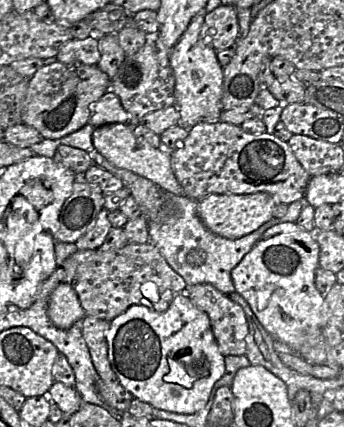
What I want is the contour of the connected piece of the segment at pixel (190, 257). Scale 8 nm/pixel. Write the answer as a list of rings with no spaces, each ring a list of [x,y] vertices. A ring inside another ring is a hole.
[[[171,196],[175,205],[175,213],[171,218],[160,221],[148,221],[149,241],[165,258],[170,267],[183,277],[188,286],[195,284],[211,284],[220,292],[229,295],[235,292],[231,279],[232,269],[260,240],[270,227],[282,222],[296,222],[306,199],[292,202],[282,218],[272,218],[254,232],[241,238],[231,240],[211,232],[198,215],[198,201],[187,196]]]

